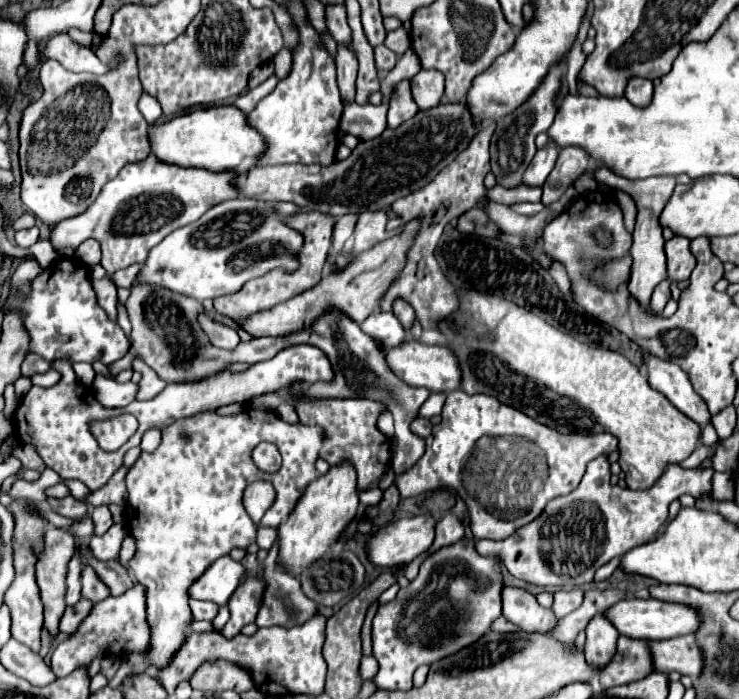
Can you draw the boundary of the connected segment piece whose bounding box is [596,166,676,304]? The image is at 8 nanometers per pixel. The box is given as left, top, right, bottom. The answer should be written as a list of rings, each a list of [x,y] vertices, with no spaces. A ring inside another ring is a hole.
[[[600,168],[596,172],[596,180],[602,184],[608,184],[616,190],[628,192],[636,204],[638,204],[638,218],[634,228],[634,244],[632,244],[632,276],[630,276],[630,292],[636,300],[642,300],[642,304],[648,304],[650,294],[658,282],[668,278],[666,274],[666,254],[664,254],[664,238],[662,238],[662,226],[658,222],[658,214],[664,210],[670,194],[674,192],[676,180],[628,180],[618,174],[614,174],[610,168]]]

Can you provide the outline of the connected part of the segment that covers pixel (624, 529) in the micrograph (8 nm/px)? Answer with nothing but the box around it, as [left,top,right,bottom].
[476,456,712,586]

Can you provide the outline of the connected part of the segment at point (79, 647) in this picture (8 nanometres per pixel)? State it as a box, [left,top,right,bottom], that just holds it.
[50,582,150,676]

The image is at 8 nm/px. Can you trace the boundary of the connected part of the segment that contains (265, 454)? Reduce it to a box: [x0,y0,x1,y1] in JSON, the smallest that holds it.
[252,442,282,473]

